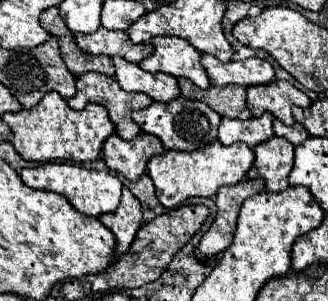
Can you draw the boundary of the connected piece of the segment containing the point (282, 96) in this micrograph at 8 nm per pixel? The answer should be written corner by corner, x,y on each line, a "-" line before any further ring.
271,81
267,85
257,85
247,89
247,107
253,115
261,117
265,111
273,113
285,125
293,125
291,107
311,107
311,99
287,81

